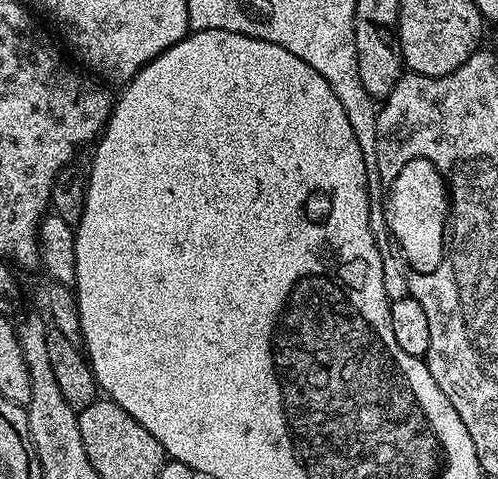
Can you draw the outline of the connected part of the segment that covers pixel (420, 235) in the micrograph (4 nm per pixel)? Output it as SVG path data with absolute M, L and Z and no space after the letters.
M416 158L407 162L393 184L390 184L387 199L390 234L408 268L421 275L434 272L444 255L447 243L445 240L447 201L449 202L447 184L426 158Z

